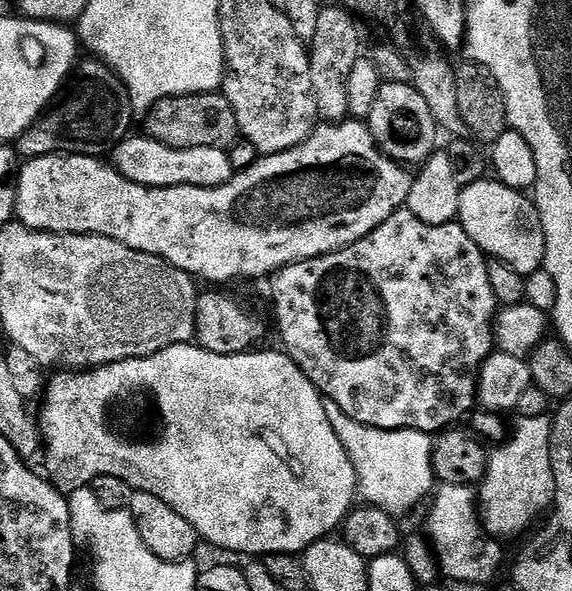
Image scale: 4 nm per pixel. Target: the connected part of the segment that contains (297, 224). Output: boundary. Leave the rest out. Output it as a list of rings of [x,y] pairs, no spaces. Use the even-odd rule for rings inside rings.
[[[346,118],[340,122],[318,123],[312,134],[299,146],[295,146],[286,152],[261,156],[249,168],[240,169],[226,184],[220,184],[214,188],[200,188],[184,184],[174,188],[148,188],[145,184],[131,182],[118,172],[112,163],[104,164],[93,156],[81,156],[82,154],[54,154],[51,156],[35,156],[26,159],[20,165],[17,173],[17,214],[16,219],[23,225],[36,232],[74,232],[77,236],[102,236],[111,238],[131,250],[139,250],[143,254],[151,254],[163,258],[169,264],[174,264],[179,270],[189,273],[198,281],[210,280],[210,285],[225,286],[228,280],[249,280],[252,276],[265,276],[277,271],[278,268],[286,268],[289,264],[314,260],[320,256],[326,256],[328,252],[338,252],[340,248],[351,246],[362,240],[367,234],[371,234],[391,214],[402,211],[408,205],[411,186],[413,185],[414,173],[406,165],[399,164],[387,154],[381,152],[381,148],[375,142],[368,123],[357,118]]]

